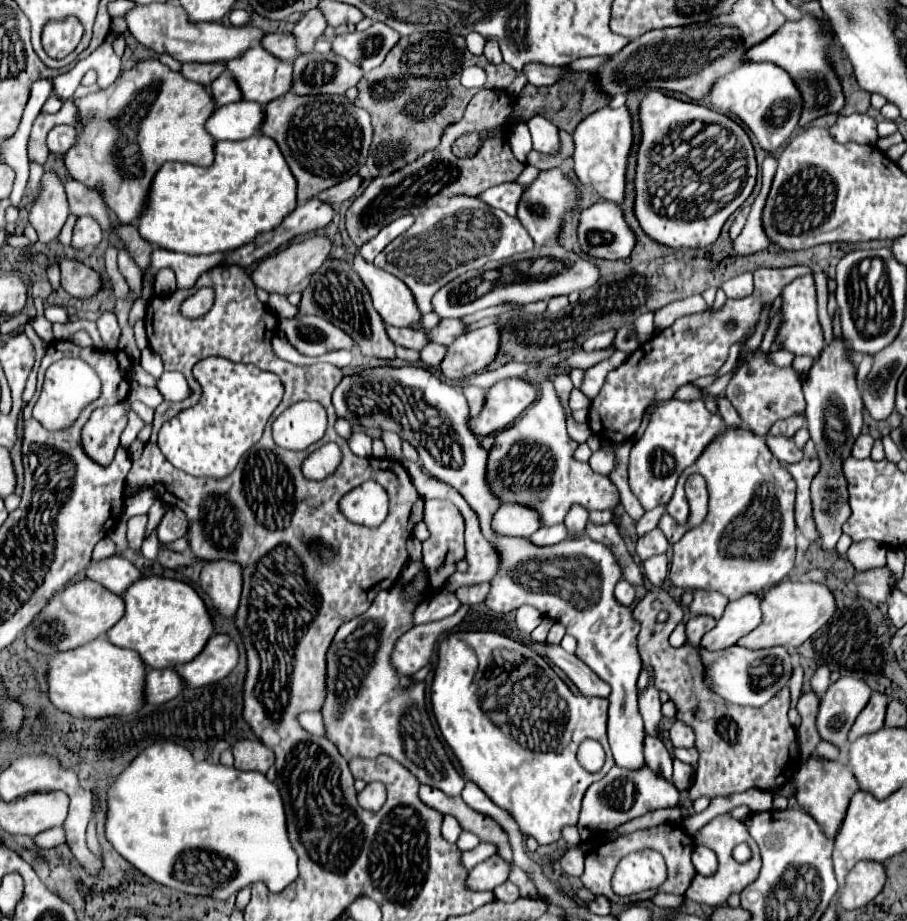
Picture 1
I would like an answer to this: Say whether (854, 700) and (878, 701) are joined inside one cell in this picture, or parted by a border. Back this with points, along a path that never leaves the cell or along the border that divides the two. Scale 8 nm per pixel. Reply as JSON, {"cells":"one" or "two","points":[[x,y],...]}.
{"cells":"two","points":[[849,742],[848,735],[850,729],[854,721],[856,721],[856,717],[868,704],[873,692]]}

